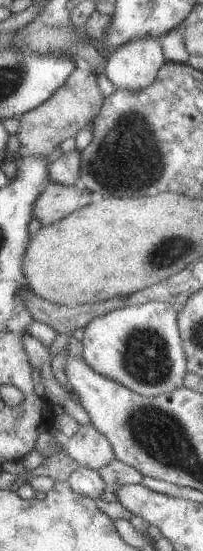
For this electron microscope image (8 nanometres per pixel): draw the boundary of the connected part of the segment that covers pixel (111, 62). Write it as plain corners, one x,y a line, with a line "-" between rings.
140,37
129,40
106,57
104,76
114,89
135,91
154,80
164,61
160,38

